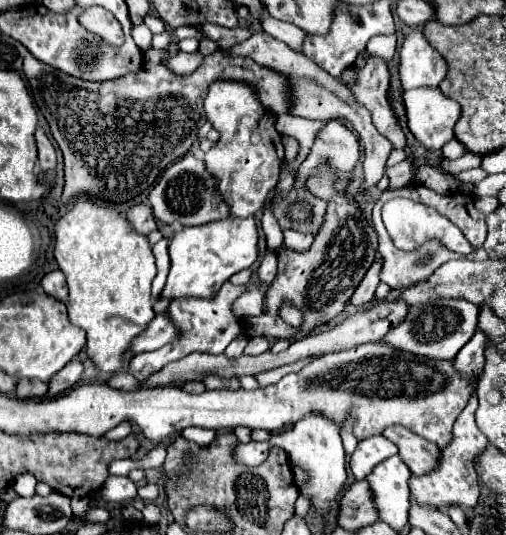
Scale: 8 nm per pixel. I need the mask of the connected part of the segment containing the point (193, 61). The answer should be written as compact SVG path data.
M200 51L196 53L178 53L174 55L170 61L168 61L168 67L174 71L174 73L180 73L180 75L188 75L192 71L196 71L200 67L200 63L204 61L204 55Z

